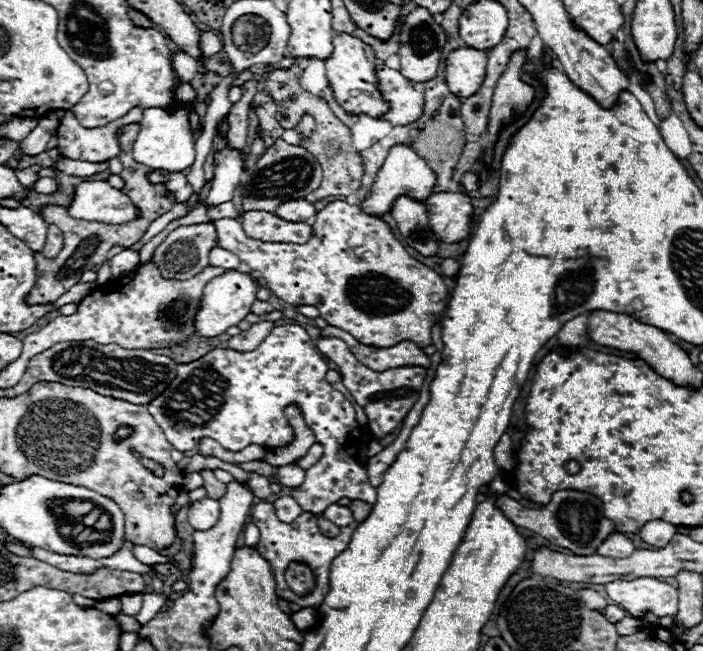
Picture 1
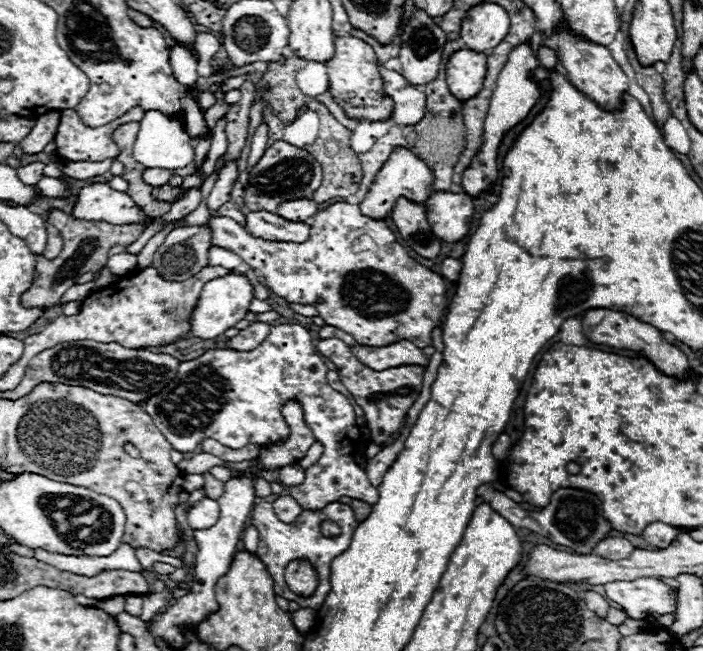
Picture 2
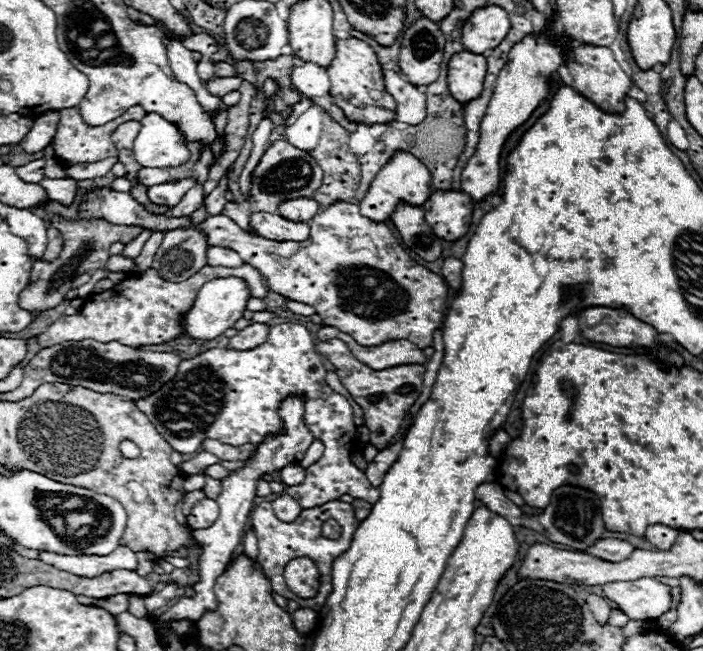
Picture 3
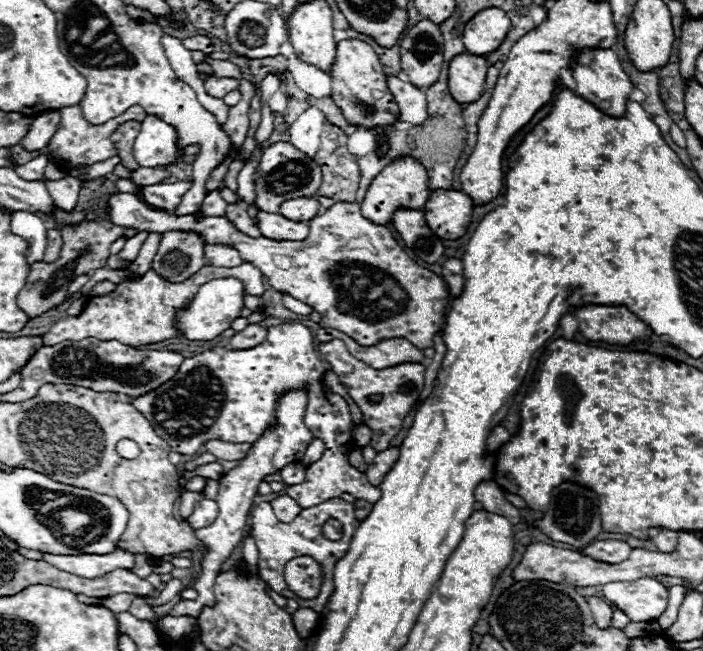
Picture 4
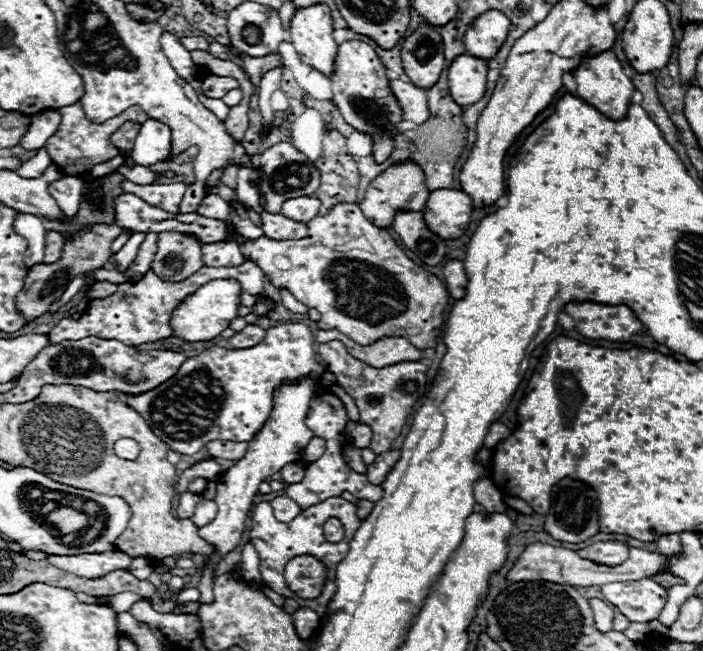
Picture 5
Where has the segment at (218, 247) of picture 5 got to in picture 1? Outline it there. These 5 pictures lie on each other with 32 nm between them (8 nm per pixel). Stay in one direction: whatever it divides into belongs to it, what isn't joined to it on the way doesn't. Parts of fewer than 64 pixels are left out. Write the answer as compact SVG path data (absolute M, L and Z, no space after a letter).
M212 248L210 250L210 266L218 266L224 270L232 270L240 266L240 260L236 254L224 250L224 248Z

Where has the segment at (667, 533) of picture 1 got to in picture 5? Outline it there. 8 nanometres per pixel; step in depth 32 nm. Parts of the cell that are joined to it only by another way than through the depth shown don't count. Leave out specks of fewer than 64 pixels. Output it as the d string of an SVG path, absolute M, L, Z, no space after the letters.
M662 534L656 540L656 546L662 554L678 554L680 552L680 536L678 534Z

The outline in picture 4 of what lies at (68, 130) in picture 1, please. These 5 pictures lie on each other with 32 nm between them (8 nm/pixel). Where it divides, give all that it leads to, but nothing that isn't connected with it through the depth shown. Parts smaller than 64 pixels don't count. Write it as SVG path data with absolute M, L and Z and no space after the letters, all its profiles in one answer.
M80 106L60 108L58 112L62 112L62 120L60 120L60 124L58 124L58 132L56 132L56 134L50 138L50 142L48 142L48 150L50 150L52 158L54 158L64 170L70 170L70 168L74 168L74 166L90 166L90 164L94 164L94 162L102 162L102 160L108 160L108 158L116 156L118 152L116 152L116 148L114 148L114 144L112 144L112 140L110 140L112 132L114 132L120 124L124 124L124 122L128 122L128 120L142 122L142 120L146 118L146 112L144 112L140 106L132 106L132 108L128 108L124 114L120 114L118 118L114 118L114 120L106 122L106 124L100 124L100 126L94 126L94 124L86 122L84 116L82 116Z

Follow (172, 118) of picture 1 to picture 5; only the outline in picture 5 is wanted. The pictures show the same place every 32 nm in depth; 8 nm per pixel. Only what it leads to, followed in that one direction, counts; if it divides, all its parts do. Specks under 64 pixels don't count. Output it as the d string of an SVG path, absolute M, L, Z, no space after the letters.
M148 118L134 140L130 156L136 164L146 168L172 160L172 130L160 120Z

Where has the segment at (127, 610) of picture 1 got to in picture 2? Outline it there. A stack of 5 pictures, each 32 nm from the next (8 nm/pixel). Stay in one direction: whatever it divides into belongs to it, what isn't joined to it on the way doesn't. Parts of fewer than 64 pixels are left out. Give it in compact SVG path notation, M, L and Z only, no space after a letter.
M130 594L126 596L126 608L124 608L128 614L132 616L138 616L142 612L142 596L140 594Z

